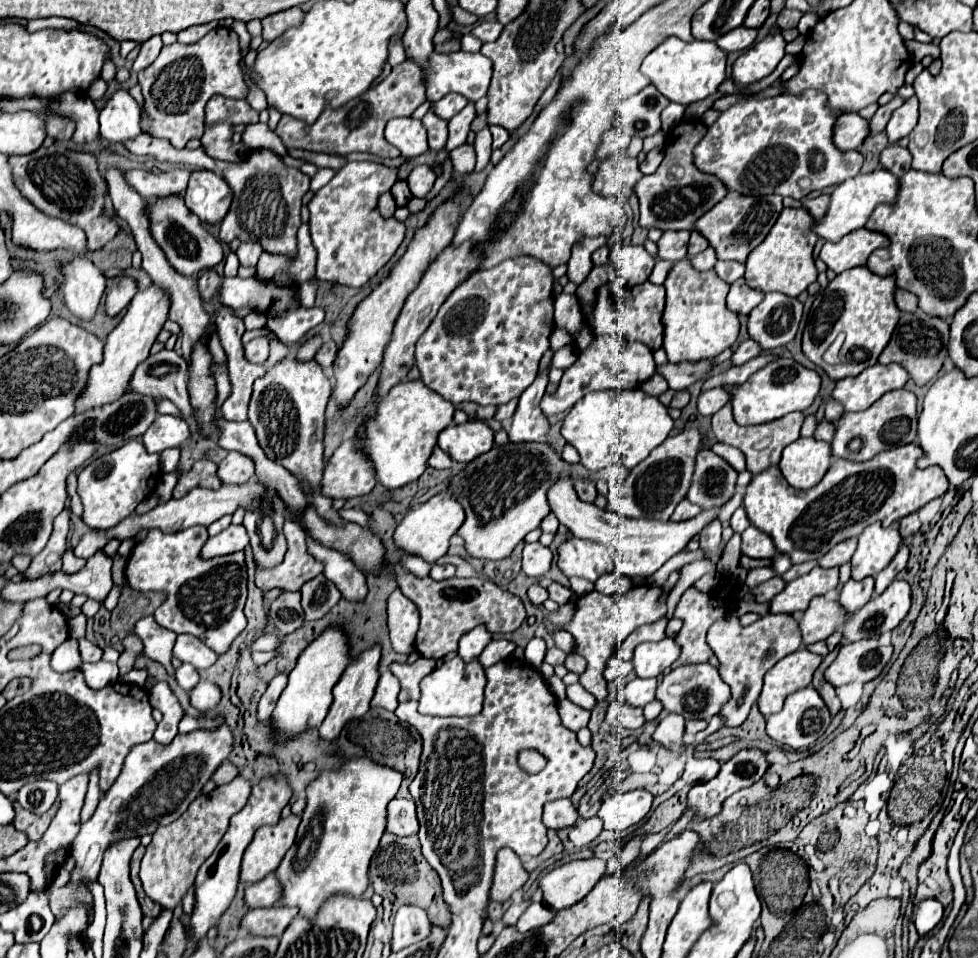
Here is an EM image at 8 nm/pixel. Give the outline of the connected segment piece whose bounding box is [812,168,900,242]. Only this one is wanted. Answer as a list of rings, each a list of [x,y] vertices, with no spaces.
[[[876,168],[870,174],[858,174],[854,178],[848,178],[846,182],[842,182],[830,192],[830,204],[826,208],[826,214],[820,220],[816,220],[816,224],[812,226],[812,232],[816,232],[820,238],[828,242],[840,240],[852,230],[862,228],[878,204],[894,204],[898,186],[900,186],[898,178],[892,172],[882,170],[882,168]]]

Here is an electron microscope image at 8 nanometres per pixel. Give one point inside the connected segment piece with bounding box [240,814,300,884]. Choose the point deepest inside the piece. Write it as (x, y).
(263, 856)

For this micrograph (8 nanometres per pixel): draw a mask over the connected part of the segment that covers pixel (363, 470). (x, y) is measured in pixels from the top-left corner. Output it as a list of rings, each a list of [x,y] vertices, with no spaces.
[[[352,440],[342,446],[324,464],[320,492],[326,498],[356,498],[368,494],[376,484],[372,462],[358,450],[352,450]]]

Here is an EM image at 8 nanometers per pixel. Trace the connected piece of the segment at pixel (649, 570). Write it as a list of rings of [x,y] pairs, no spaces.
[[[564,476],[548,490],[550,510],[556,514],[560,524],[564,524],[576,538],[588,538],[610,546],[618,552],[618,572],[626,576],[652,576],[668,558],[682,552],[686,544],[700,534],[700,528],[708,526],[708,522],[718,518],[718,510],[702,510],[698,516],[684,522],[660,522],[650,518],[620,518],[614,512],[596,508],[592,504],[582,502],[574,490],[574,478]]]

